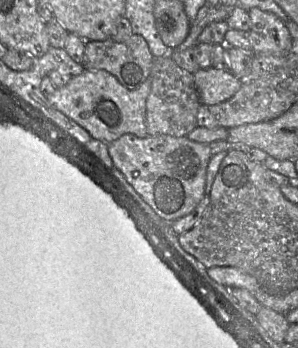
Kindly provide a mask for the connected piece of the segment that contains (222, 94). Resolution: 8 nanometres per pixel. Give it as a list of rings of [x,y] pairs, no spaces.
[[[213,67],[199,69],[194,74],[194,82],[200,99],[204,105],[222,103],[240,89],[241,80],[229,70]]]

